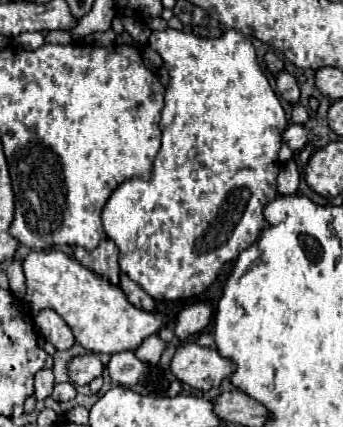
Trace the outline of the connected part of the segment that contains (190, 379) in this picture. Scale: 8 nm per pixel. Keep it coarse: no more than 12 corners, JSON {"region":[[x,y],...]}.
{"region":[[180,344],[170,372],[198,390],[220,386],[236,366],[214,348]]}

